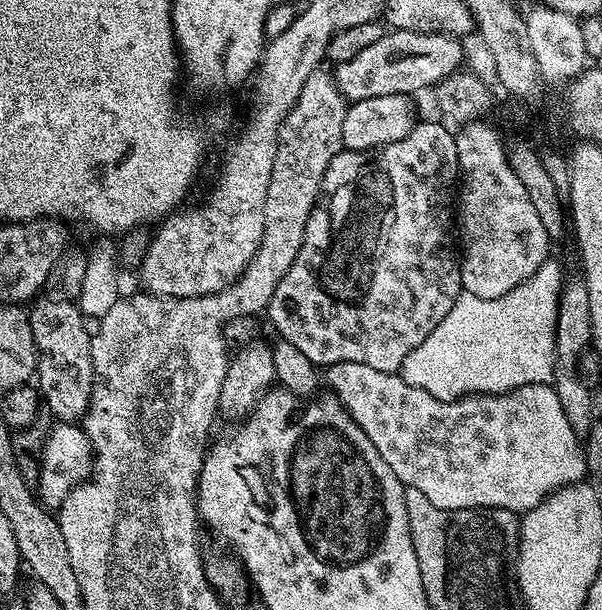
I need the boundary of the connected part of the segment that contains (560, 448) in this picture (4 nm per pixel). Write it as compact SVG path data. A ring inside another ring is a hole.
M343 361L342 363L330 363L323 371L324 382L329 382L328 390L348 409L354 421L371 437L371 445L379 449L379 457L391 465L391 473L399 477L399 481L411 489L419 489L419 493L427 496L427 501L439 505L439 509L475 509L476 507L498 507L514 513L524 513L535 509L553 491L560 487L571 487L580 484L586 478L585 448L582 440L571 429L567 416L563 414L563 408L559 405L559 397L554 393L549 383L532 383L516 387L514 391L504 391L501 395L466 395L464 399L456 399L448 403L439 401L439 397L431 397L423 389L415 389L415 385L409 385L403 381L400 374L371 369L367 365L359 365L355 361Z

